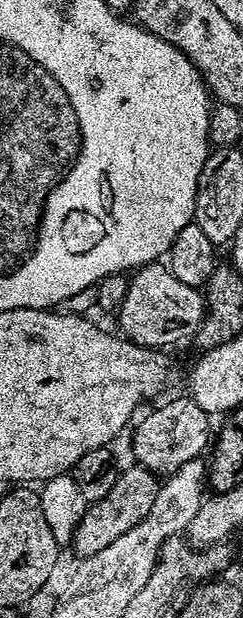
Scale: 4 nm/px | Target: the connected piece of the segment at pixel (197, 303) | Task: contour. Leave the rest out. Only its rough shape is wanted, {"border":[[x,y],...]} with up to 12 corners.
{"border":[[164,261],[132,271],[120,333],[140,346],[185,342],[207,298]]}

